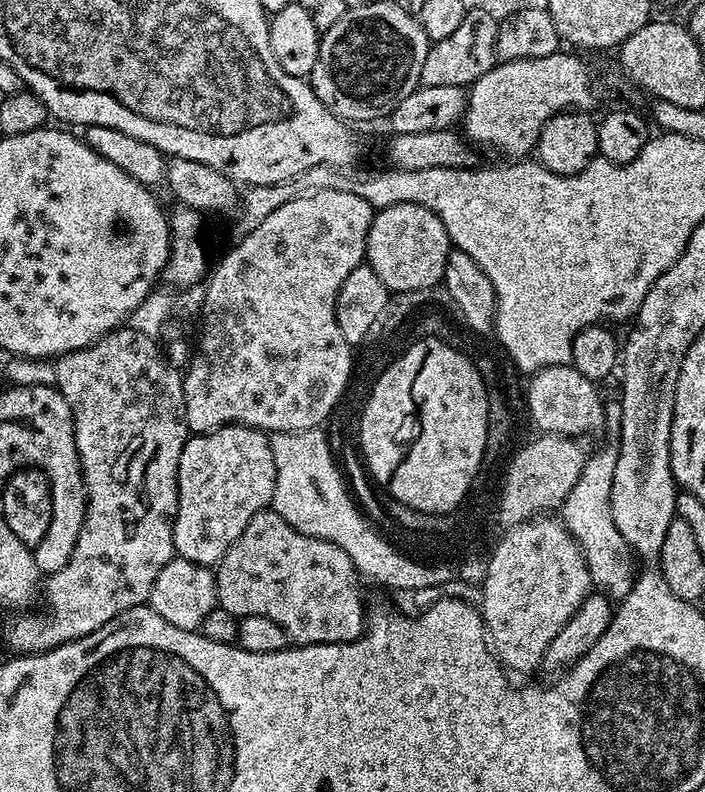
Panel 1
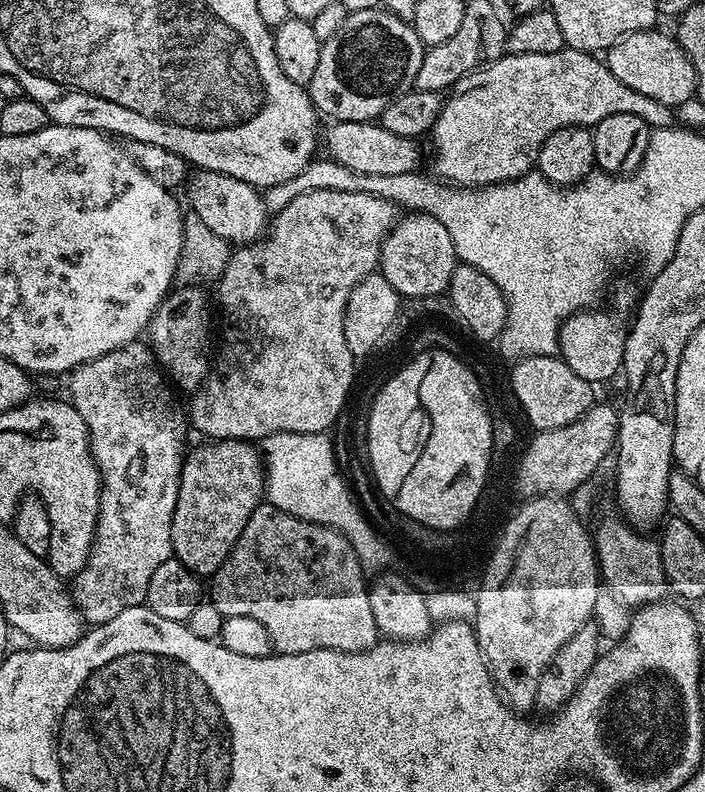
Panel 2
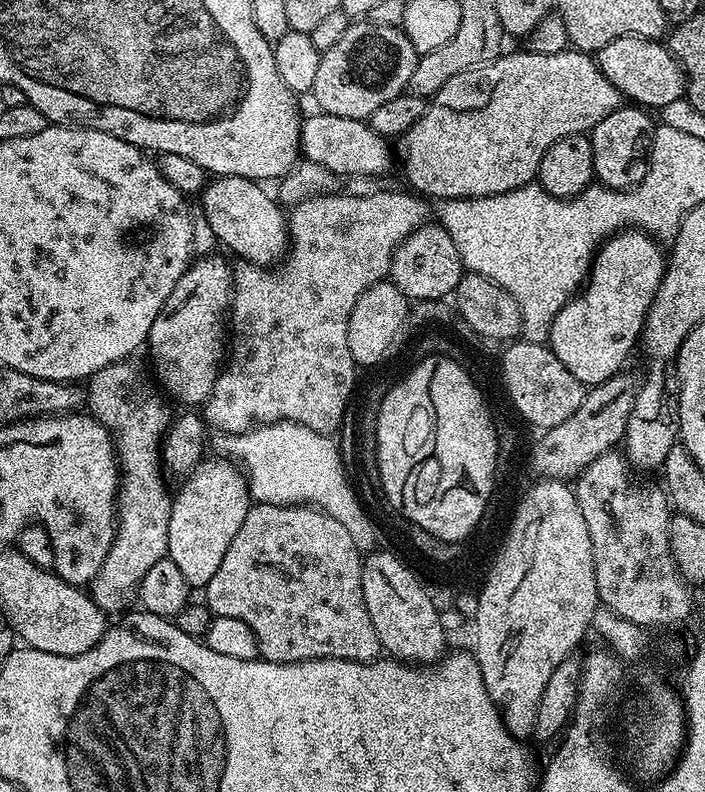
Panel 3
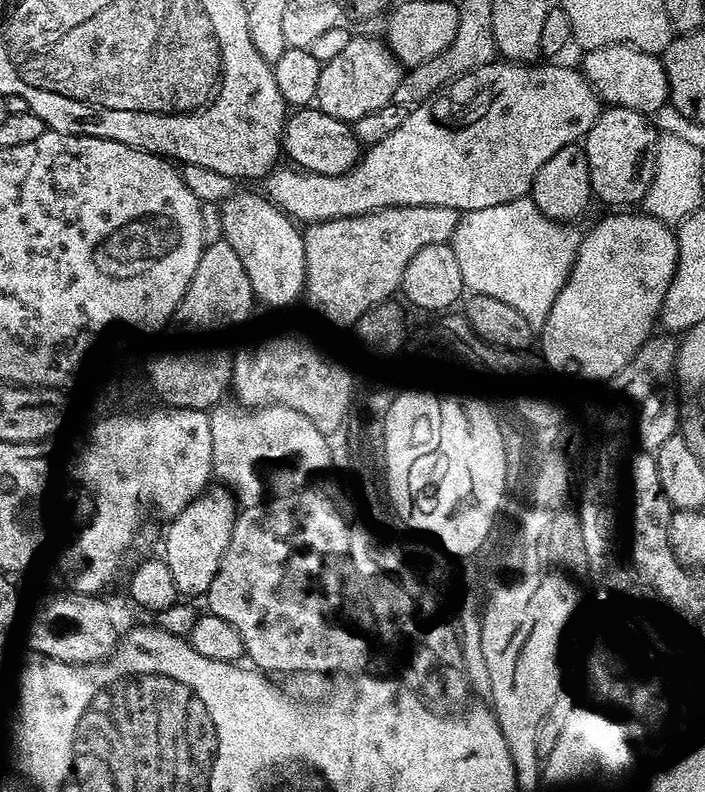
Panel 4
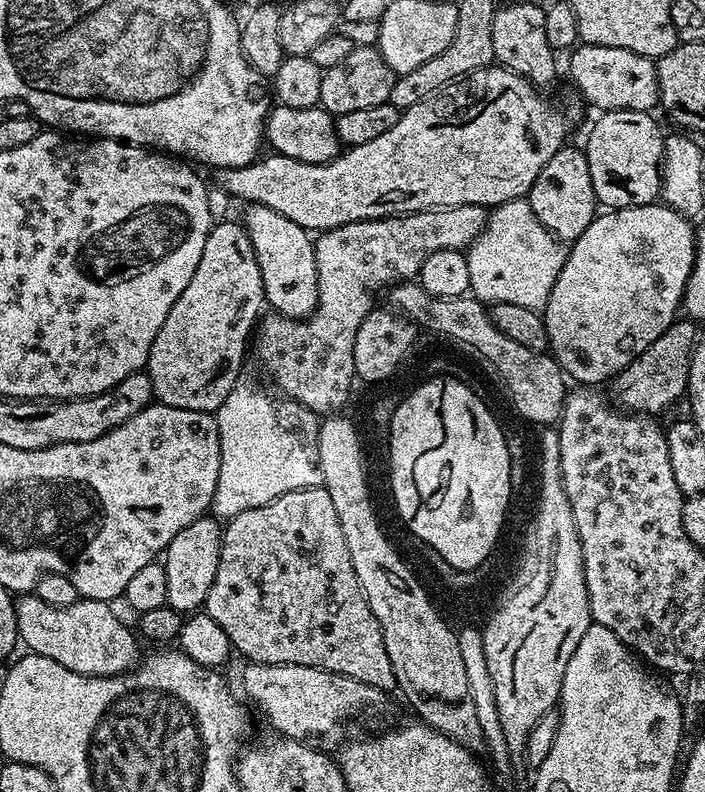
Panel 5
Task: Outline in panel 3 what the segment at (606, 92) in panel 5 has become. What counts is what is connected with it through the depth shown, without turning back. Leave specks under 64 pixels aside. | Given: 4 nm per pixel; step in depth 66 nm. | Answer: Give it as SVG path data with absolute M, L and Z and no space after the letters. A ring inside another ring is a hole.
M623 36L610 42L598 53L602 74L620 91L625 101L645 109L668 108L686 92L684 69L660 40L644 40L640 36Z

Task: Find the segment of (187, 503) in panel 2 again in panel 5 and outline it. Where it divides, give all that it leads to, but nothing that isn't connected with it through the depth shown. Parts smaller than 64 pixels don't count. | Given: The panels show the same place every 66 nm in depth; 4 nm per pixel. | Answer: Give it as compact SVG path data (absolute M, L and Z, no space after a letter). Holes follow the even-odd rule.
M205 514L186 526L186 530L178 530L178 534L174 534L174 538L168 543L162 563L166 570L167 605L175 612L192 614L203 609L210 594L210 586L214 586L214 574L218 574L221 535L221 521Z

